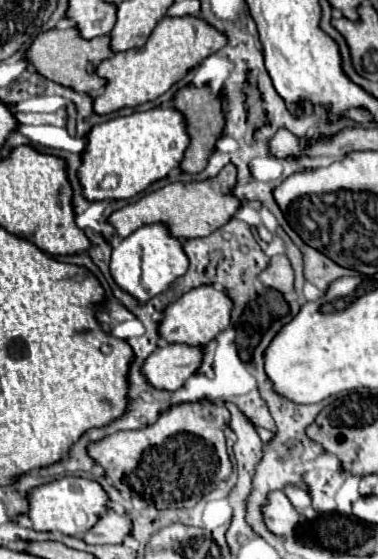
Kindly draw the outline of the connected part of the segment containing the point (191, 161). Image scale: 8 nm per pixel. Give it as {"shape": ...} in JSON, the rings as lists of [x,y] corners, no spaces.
{"shape":[[[184,87],[178,89],[174,93],[174,109],[178,113],[182,113],[182,117],[186,119],[186,133],[190,135],[190,147],[186,149],[186,155],[182,157],[180,169],[184,173],[196,175],[200,173],[206,165],[208,165],[208,157],[214,151],[214,141],[218,137],[222,137],[222,127],[224,127],[224,113],[220,109],[220,99],[212,95],[210,87]]]}

